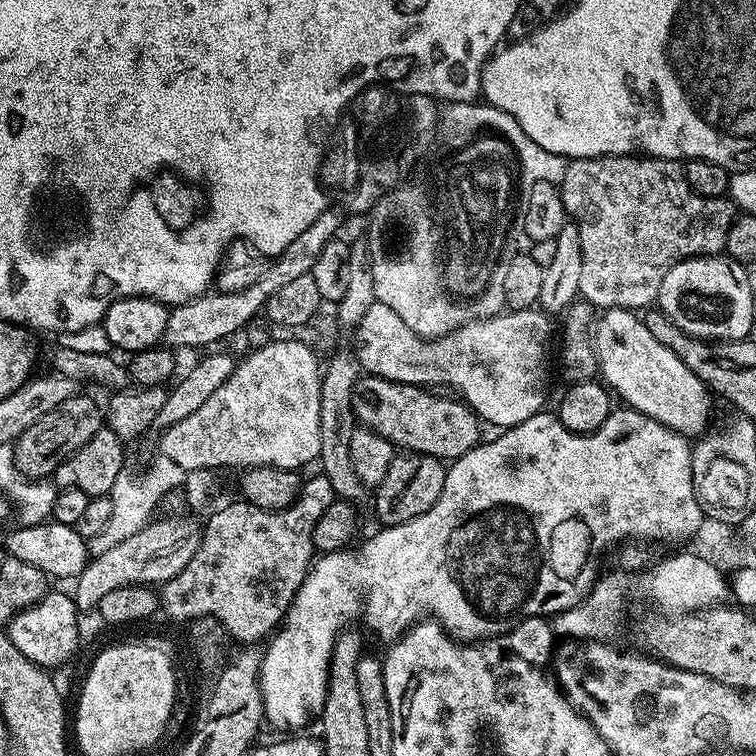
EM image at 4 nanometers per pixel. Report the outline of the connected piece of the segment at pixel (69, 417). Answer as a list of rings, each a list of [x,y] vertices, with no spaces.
[[[77,394],[66,398],[62,406],[57,406],[56,409],[50,410],[50,414],[38,418],[38,422],[30,426],[30,430],[23,432],[14,441],[12,453],[16,469],[32,480],[47,480],[55,477],[58,466],[62,466],[62,462],[66,462],[66,458],[70,458],[70,454],[74,454],[78,446],[86,446],[86,442],[90,442],[90,438],[98,434],[105,420],[106,416],[101,405],[99,408],[90,397]]]

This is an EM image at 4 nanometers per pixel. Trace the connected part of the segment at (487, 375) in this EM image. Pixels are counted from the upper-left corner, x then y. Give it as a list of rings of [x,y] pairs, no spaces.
[[[374,303],[366,310],[366,318],[354,329],[354,351],[360,359],[361,369],[373,376],[381,376],[403,384],[433,386],[445,384],[472,408],[485,425],[493,424],[496,430],[517,428],[526,418],[538,414],[544,407],[544,347],[552,336],[552,324],[548,313],[535,307],[517,312],[504,310],[499,315],[469,320],[444,337],[428,339],[420,337],[402,322],[388,305]]]

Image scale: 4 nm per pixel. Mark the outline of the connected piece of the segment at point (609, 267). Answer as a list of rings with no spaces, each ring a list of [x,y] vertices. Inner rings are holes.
[[[633,154],[631,156],[587,156],[581,160],[569,159],[565,176],[558,187],[562,194],[564,211],[576,223],[578,234],[581,235],[582,275],[579,277],[579,295],[600,310],[605,308],[641,310],[640,308],[646,307],[648,303],[651,305],[662,286],[662,278],[666,278],[666,270],[670,270],[670,266],[674,266],[679,260],[689,260],[692,256],[714,256],[725,251],[727,234],[734,219],[734,205],[731,199],[724,196],[703,196],[700,192],[695,192],[692,184],[684,177],[684,164],[681,161],[657,156]]]

